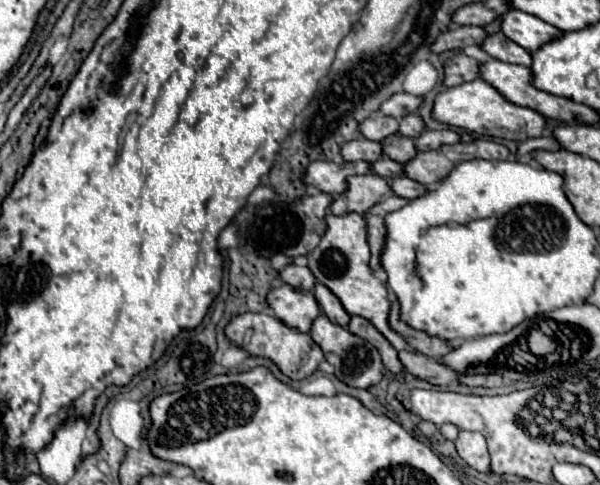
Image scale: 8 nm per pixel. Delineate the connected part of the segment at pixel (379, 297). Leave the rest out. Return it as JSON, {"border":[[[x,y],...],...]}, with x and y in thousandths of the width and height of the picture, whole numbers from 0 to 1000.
{"border":[[[545,439],[542,456],[545,456],[545,476],[542,476],[535,501],[515,522],[515,530],[518,530],[515,555],[522,559],[522,567],[528,571],[532,584],[545,588],[568,616],[568,625],[582,649],[598,649],[598,654],[608,654],[618,666],[625,666],[625,674],[632,674],[632,682],[652,703],[652,711],[662,724],[678,720],[682,711],[678,711],[675,695],[658,687],[648,674],[652,625],[645,616],[648,612],[645,584],[628,575],[615,551],[618,518],[615,518],[615,501],[612,501],[608,447],[598,439],[578,439],[572,447]]]}

